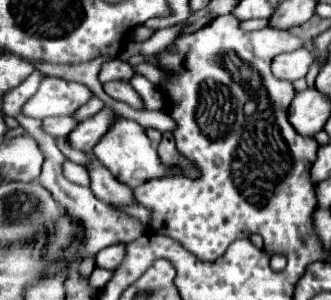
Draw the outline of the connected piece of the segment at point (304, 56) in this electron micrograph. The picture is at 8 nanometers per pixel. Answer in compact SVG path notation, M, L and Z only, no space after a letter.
M298 49L296 53L284 53L276 57L276 61L272 61L272 71L276 73L276 77L294 81L308 73L312 61L314 61L314 53L310 53L308 49Z

